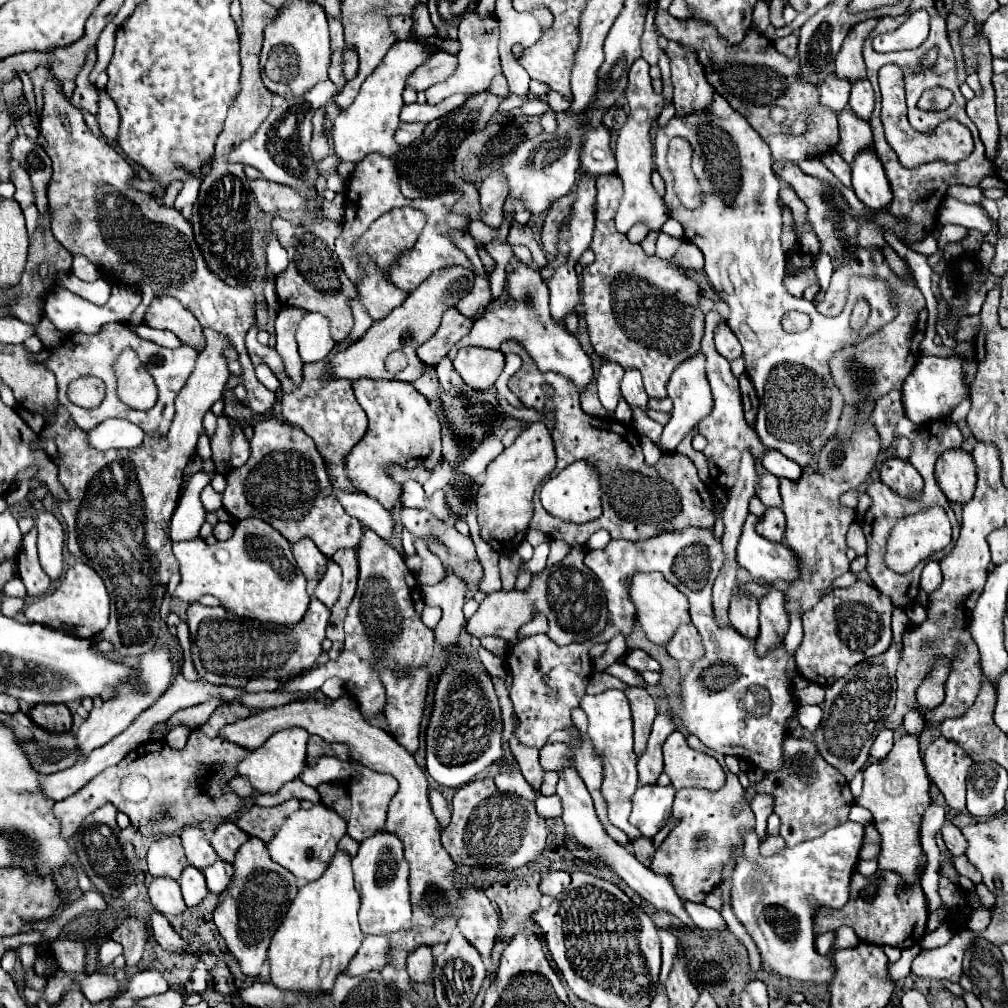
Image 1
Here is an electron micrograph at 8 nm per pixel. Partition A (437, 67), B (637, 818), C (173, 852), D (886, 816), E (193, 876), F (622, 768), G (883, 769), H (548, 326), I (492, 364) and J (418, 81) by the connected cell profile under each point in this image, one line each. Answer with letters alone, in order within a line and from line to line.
A J
B
C
D G
E
F
H
I

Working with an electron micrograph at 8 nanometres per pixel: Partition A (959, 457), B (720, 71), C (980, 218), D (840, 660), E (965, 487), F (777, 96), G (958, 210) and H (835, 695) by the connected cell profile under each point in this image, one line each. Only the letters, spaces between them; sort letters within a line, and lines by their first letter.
A E
B F
C G
D
H

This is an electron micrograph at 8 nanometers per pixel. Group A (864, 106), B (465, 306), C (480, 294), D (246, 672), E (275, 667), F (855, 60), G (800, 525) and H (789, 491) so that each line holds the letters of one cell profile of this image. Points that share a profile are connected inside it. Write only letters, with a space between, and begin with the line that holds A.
A
B C
D E
F
G H

